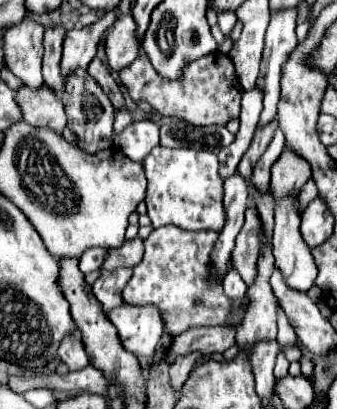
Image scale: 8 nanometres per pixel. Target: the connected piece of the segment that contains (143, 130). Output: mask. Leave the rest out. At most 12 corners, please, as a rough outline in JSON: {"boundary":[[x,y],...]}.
{"boundary":[[130,123],[114,145],[132,161],[158,145],[158,125]]}

